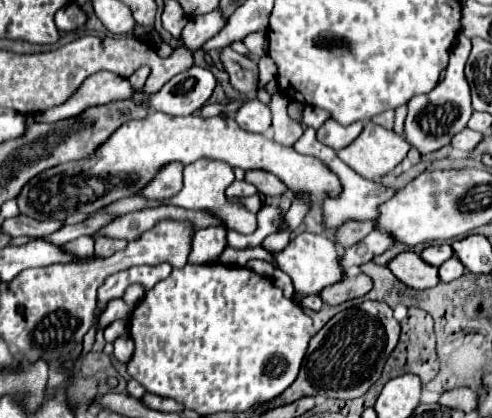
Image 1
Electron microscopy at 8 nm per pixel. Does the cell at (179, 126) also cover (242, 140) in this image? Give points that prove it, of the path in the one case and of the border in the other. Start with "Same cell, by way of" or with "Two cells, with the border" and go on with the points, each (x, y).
Same cell, by way of (209, 135)

